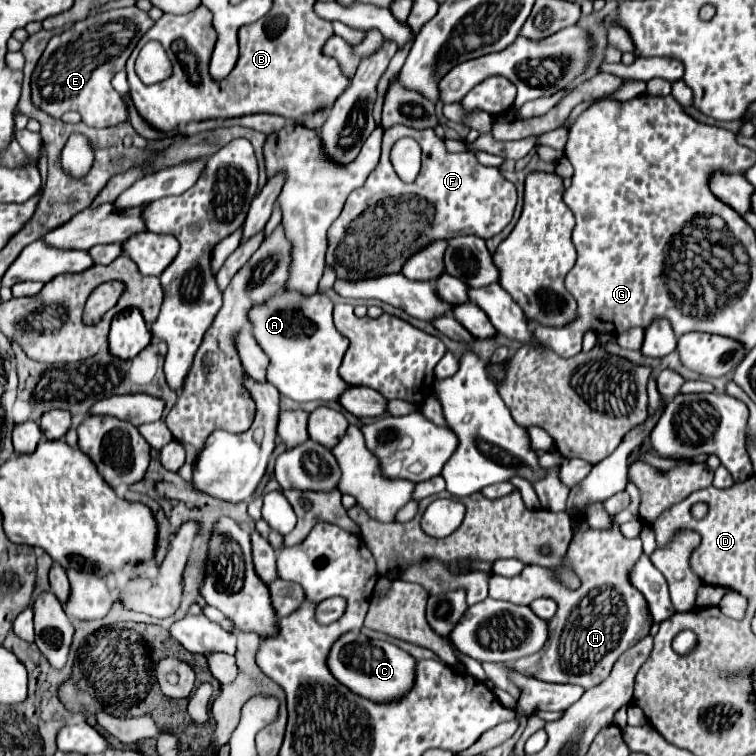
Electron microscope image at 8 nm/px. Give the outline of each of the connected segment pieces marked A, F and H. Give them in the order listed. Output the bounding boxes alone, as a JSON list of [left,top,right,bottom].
[[247,289,349,401],[327,125,517,279],[489,521,651,689]]

